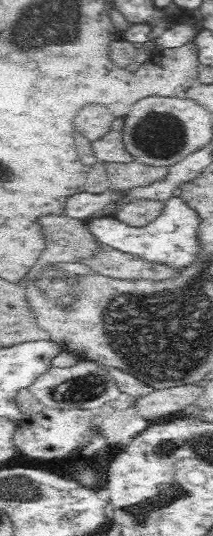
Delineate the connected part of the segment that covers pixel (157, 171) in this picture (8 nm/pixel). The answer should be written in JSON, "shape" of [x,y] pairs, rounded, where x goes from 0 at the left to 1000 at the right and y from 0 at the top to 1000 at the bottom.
{"shape":[[[615,299],[582,308],[488,302],[484,312],[516,340],[512,353],[577,354],[634,349],[690,349],[709,341],[779,334],[789,317],[770,312],[709,312]]]}

